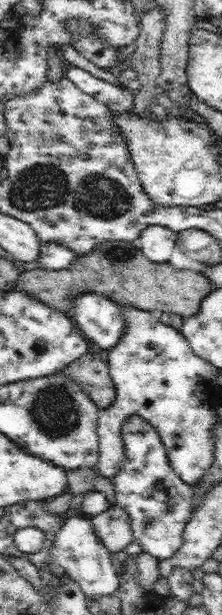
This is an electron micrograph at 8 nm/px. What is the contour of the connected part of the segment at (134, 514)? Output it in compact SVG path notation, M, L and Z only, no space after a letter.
M131 414L122 424L124 442L124 462L119 472L110 479L115 490L115 502L119 508L127 512L130 518L132 537L140 545L143 552L155 556L159 560L167 560L177 554L182 545L182 536L187 522L192 517L193 489L185 483L169 465L169 457L159 433L144 418Z

